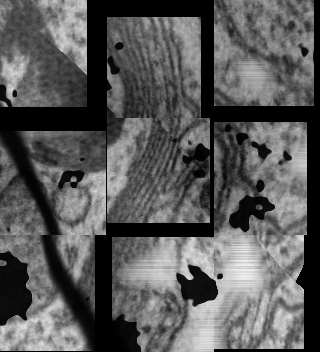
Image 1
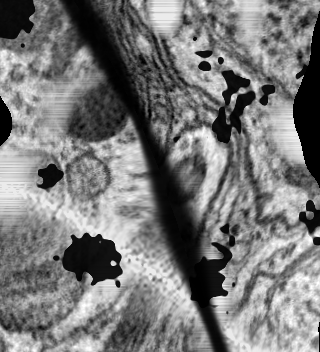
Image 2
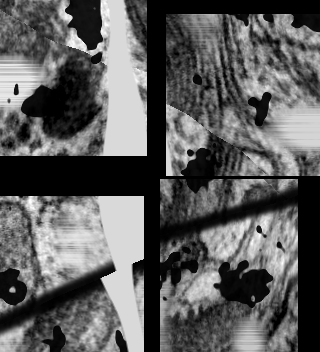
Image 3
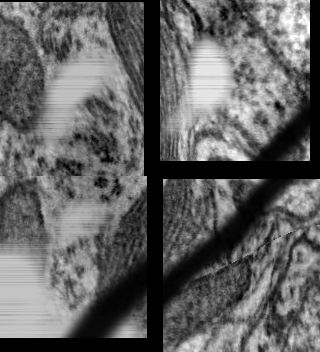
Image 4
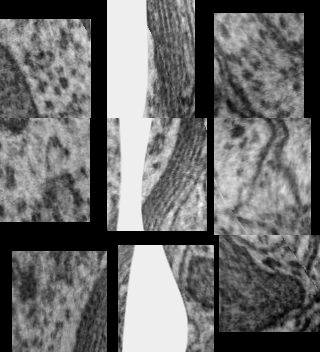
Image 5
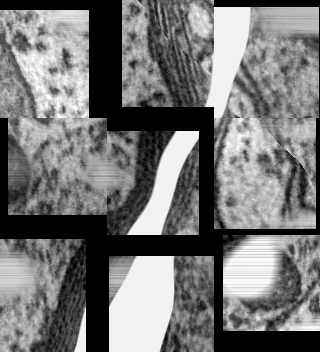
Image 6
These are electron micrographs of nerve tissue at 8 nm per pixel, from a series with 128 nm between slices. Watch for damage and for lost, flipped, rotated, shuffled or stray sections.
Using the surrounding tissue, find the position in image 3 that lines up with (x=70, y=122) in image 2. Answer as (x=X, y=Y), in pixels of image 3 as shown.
(x=44, y=129)

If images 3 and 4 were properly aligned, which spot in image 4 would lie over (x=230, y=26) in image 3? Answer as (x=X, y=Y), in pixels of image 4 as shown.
(x=202, y=22)

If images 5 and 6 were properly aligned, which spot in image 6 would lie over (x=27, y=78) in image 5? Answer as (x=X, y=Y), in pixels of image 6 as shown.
(x=18, y=51)

